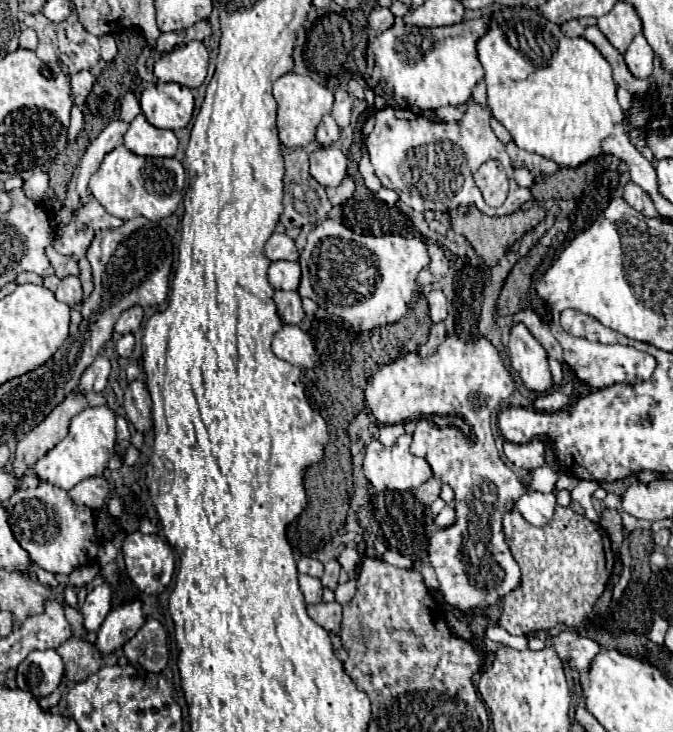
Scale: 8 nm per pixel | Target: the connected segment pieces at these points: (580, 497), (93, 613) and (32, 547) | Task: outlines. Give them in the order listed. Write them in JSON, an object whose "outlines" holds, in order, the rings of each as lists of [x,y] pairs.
{"outlines":[[[[580,481],[580,483],[572,489],[572,499],[578,501],[578,503],[584,507],[586,517],[592,519],[592,521],[598,519],[598,517],[596,517],[596,511],[592,509],[592,495],[594,495],[594,491],[596,491],[598,487],[600,487],[600,485],[598,485],[596,481]]],[[[102,583],[98,587],[94,587],[88,597],[86,603],[82,607],[82,615],[84,615],[84,627],[88,631],[98,631],[106,613],[110,611],[110,599],[112,599],[112,587]]],[[[40,483],[36,489],[18,491],[8,499],[6,513],[14,539],[30,555],[32,563],[50,573],[70,575],[76,567],[82,567],[96,557],[98,543],[94,535],[94,515],[88,507],[70,501],[68,491],[64,489]]]]}

